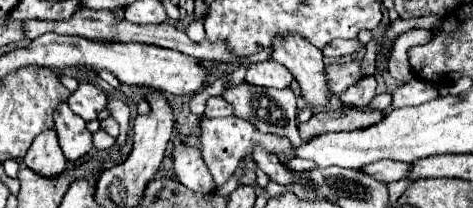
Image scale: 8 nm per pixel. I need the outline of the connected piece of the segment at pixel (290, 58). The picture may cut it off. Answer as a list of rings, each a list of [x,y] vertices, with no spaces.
[[[289,36],[273,42],[273,56],[279,64],[287,66],[301,88],[301,98],[311,108],[325,108],[331,100],[323,52],[309,44],[303,36]]]

